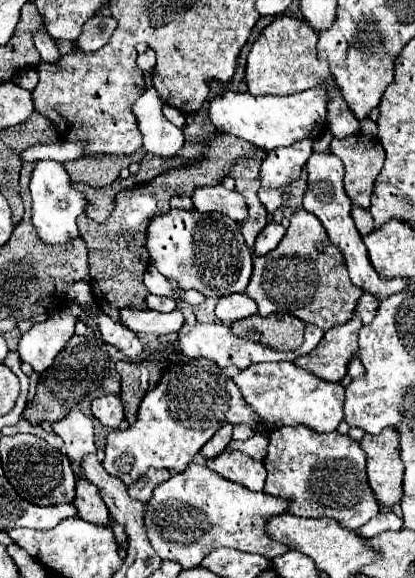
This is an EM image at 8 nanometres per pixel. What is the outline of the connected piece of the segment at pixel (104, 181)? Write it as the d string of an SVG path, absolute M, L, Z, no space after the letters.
M138 149L130 157L116 157L116 155L90 155L72 163L66 163L66 171L70 173L72 181L82 181L92 187L104 187L118 179L120 171L128 167L132 161L140 161L144 157L144 149Z

